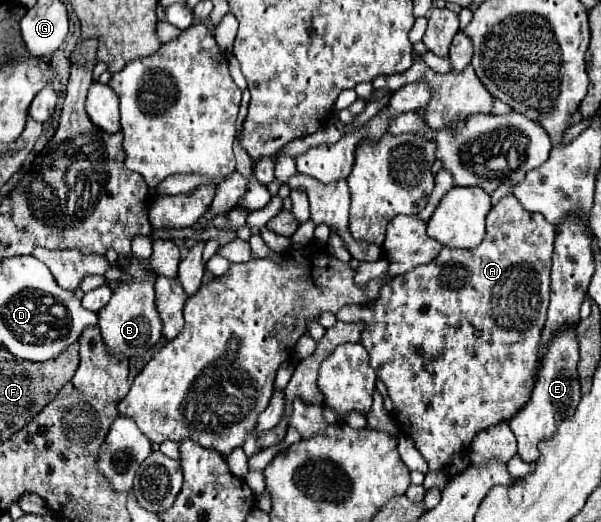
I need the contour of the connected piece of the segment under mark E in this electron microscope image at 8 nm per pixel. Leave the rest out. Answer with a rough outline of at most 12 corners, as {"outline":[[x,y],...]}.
{"outline":[[575,325],[547,343],[531,403],[509,419],[535,461],[581,399]]}

